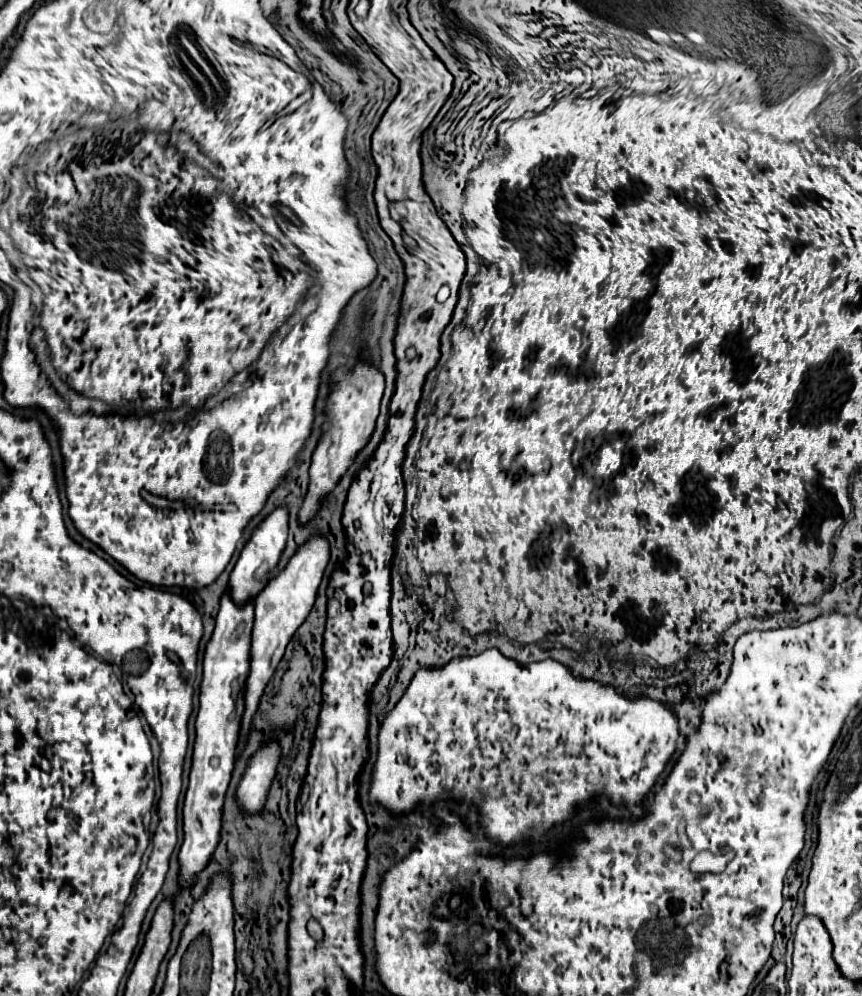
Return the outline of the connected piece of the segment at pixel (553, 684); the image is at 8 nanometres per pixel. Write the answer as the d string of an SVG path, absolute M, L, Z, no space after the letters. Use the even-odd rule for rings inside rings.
M493 648L493 650L481 652L479 656L457 658L457 660L451 660L443 668L423 668L423 670L419 670L415 674L415 678L411 680L411 684L409 684L407 692L403 694L403 698L397 702L397 706L387 714L385 722L381 724L381 730L379 730L379 754L377 754L377 764L375 764L375 772L373 772L373 780L371 780L371 792L369 794L371 794L371 800L375 800L377 804L387 806L395 814L401 814L405 810L415 808L421 802L433 800L433 790L437 790L437 786L433 786L433 784L443 784L443 786L447 784L447 792L445 794L455 794L457 798L465 798L465 796L481 798L481 812L483 812L483 822L485 822L485 830L487 830L485 834L491 836L491 838L495 838L495 834L497 834L501 844L511 844L513 840L517 840L519 834L531 834L531 830L543 832L543 830L551 828L557 822L572 818L576 814L576 809L579 805L588 804L590 793L594 793L594 788L601 788L607 794L615 794L613 798L619 804L625 804L625 806L641 804L643 796L653 788L655 780L665 770L669 758L673 756L675 744L677 744L677 736L679 736L677 716L671 712L671 708L667 704L655 702L655 700L651 700L647 696L641 696L637 700L629 700L629 698L623 698L621 694L617 694L613 690L613 686L601 686L595 680L583 680L583 678L571 676L569 668L565 668L563 664L559 664L555 660L541 660L541 662L535 662L535 664L519 664L519 662L515 662L511 658L505 658L499 650ZM453 768L463 768L463 772L469 772L469 776L465 776L469 780L457 780L459 776L455 776Z

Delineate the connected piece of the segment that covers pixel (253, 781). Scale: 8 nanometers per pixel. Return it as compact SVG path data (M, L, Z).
M269 740L263 748L251 758L245 776L237 788L237 802L245 812L259 812L267 800L267 790L275 778L275 770L279 764L279 744Z

